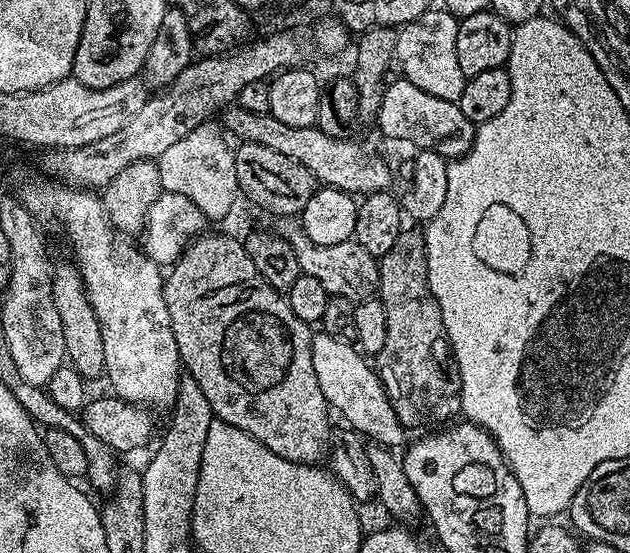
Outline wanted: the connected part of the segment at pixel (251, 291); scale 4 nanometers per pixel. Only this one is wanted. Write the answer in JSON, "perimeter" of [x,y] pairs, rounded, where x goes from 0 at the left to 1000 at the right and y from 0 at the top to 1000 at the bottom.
{"perimeter":[[[322,421],[297,445],[268,483],[257,514],[294,675],[317,694],[344,761],[394,781],[394,788],[413,796],[419,810],[438,817],[438,825],[451,825],[451,832],[497,844],[497,835],[519,826],[527,797],[527,743],[508,702],[508,687],[502,687],[502,665],[495,665],[494,591],[406,492],[406,477],[400,477],[379,432],[376,438],[359,423],[333,421]]]}

